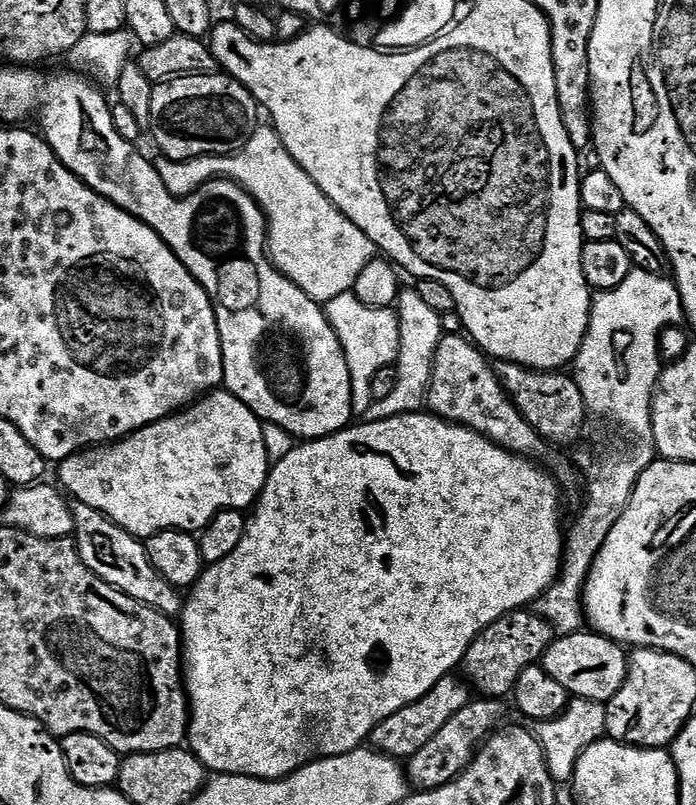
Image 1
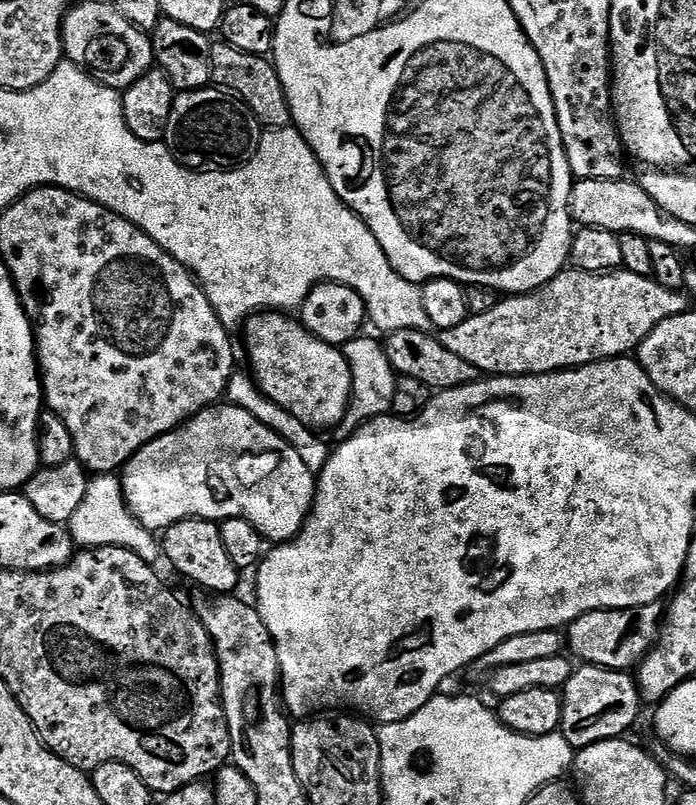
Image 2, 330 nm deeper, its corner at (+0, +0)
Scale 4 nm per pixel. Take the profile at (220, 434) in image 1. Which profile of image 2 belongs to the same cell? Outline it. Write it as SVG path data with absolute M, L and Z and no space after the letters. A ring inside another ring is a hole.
M227 402L204 408L188 417L179 428L154 438L136 451L119 473L124 501L143 528L163 530L179 520L229 520L242 518L260 531L268 542L287 542L300 532L316 496L317 477L302 462L298 450L290 446L270 426L258 422L254 414Z

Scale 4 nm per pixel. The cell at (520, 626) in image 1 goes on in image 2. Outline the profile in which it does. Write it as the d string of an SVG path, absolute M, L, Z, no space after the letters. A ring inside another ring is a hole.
M659 603L641 608L603 608L582 614L573 624L567 625L566 648L577 661L580 659L584 664L628 672L637 667L656 643L661 627L662 608Z

